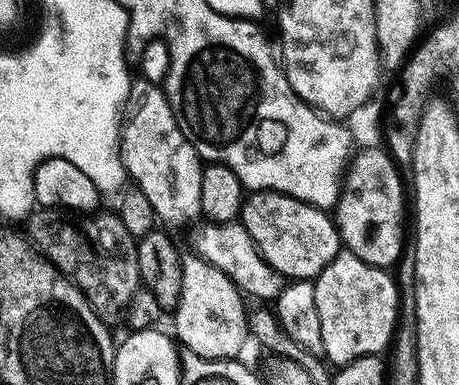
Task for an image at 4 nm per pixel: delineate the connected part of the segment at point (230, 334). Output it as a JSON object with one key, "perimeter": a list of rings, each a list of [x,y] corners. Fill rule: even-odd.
{"perimeter":[[[197,253],[182,255],[180,301],[172,312],[177,342],[205,359],[238,359],[248,340],[247,300],[237,285]]]}

